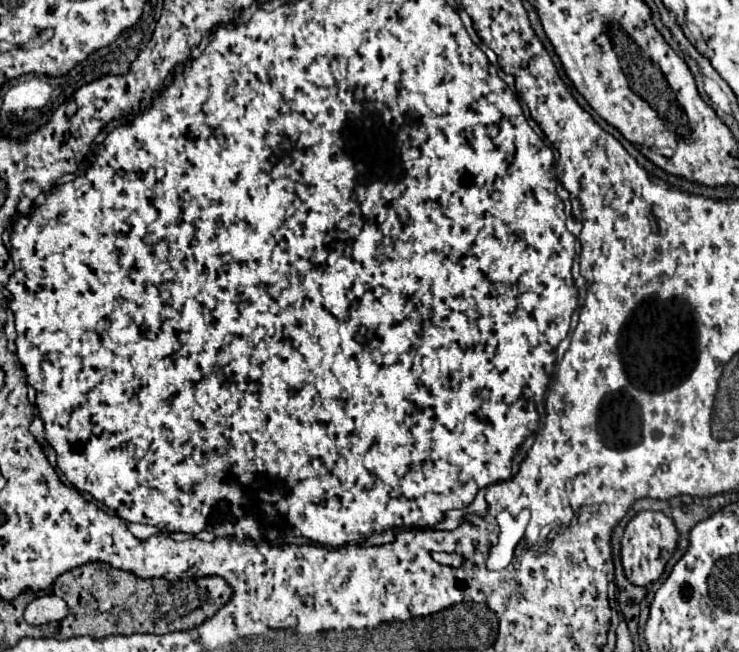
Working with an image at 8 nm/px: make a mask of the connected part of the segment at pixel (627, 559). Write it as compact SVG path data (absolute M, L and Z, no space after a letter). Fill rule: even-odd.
M639 512L627 524L621 540L621 558L627 580L635 586L647 586L657 582L665 570L665 564L673 558L677 542L679 542L679 532L669 516L665 516L663 512Z

